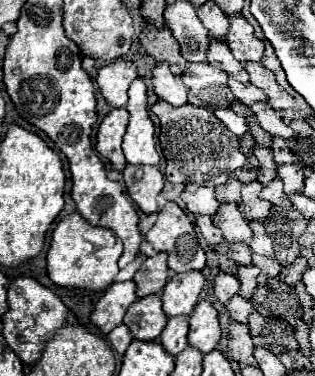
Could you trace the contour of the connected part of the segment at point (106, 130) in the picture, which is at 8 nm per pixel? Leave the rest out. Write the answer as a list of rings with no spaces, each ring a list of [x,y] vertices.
[[[115,107],[111,109],[109,115],[105,115],[105,119],[99,125],[97,131],[97,151],[99,155],[103,155],[105,159],[109,159],[119,171],[125,165],[125,157],[121,151],[121,141],[127,129],[127,121],[129,121],[129,113],[123,107]]]

